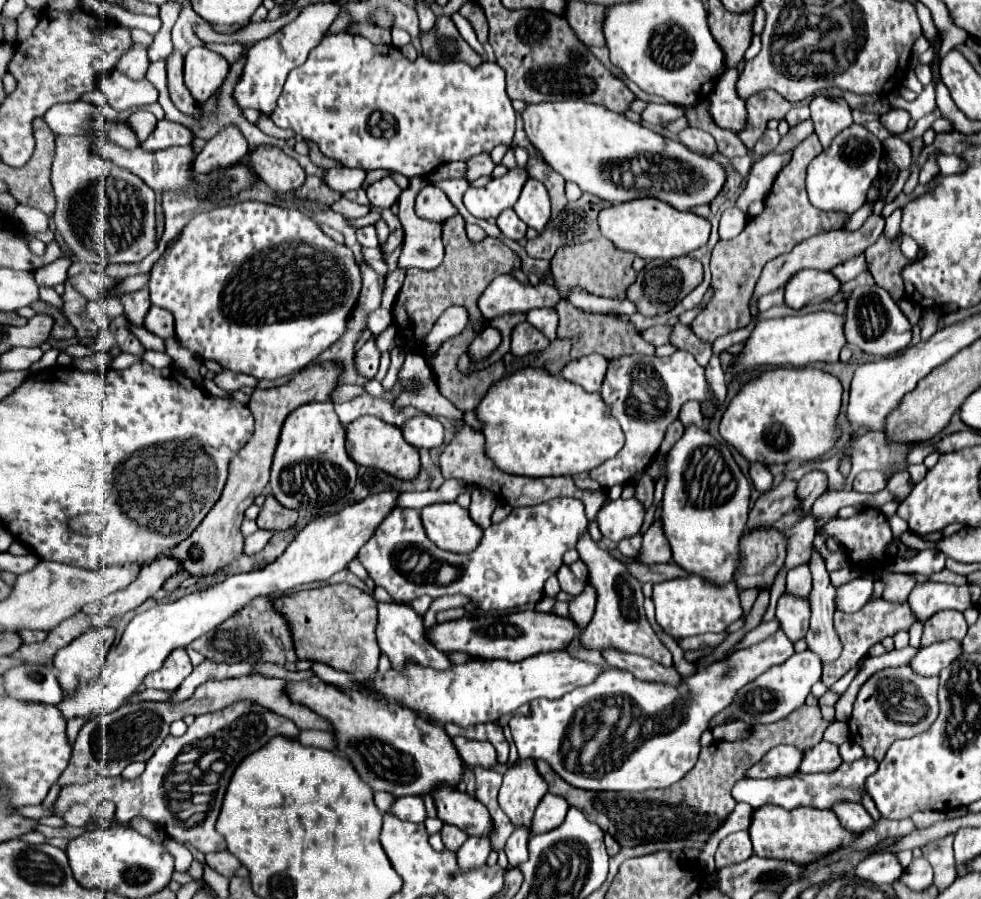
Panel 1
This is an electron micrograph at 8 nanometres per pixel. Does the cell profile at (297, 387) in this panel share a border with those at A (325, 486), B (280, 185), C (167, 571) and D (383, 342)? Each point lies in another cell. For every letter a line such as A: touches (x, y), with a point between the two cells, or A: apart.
A: touches (280, 433)
B: apart
C: touches (176, 559)
D: apart

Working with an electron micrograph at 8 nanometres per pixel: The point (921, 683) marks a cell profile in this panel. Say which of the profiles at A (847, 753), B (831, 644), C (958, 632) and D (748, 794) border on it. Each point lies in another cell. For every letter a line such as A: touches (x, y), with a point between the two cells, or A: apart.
A: touches (858, 745)
B: apart
C: apart
D: touches (871, 758)

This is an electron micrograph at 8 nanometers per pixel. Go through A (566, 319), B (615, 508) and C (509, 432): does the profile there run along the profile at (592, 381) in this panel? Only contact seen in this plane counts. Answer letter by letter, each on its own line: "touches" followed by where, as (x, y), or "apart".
A: touches (590, 354)
B: apart
C: touches (579, 385)

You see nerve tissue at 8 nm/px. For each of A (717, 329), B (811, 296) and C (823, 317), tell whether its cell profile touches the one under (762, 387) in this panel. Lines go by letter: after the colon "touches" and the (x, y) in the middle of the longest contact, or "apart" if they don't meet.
A: apart
B: apart
C: touches (786, 365)

